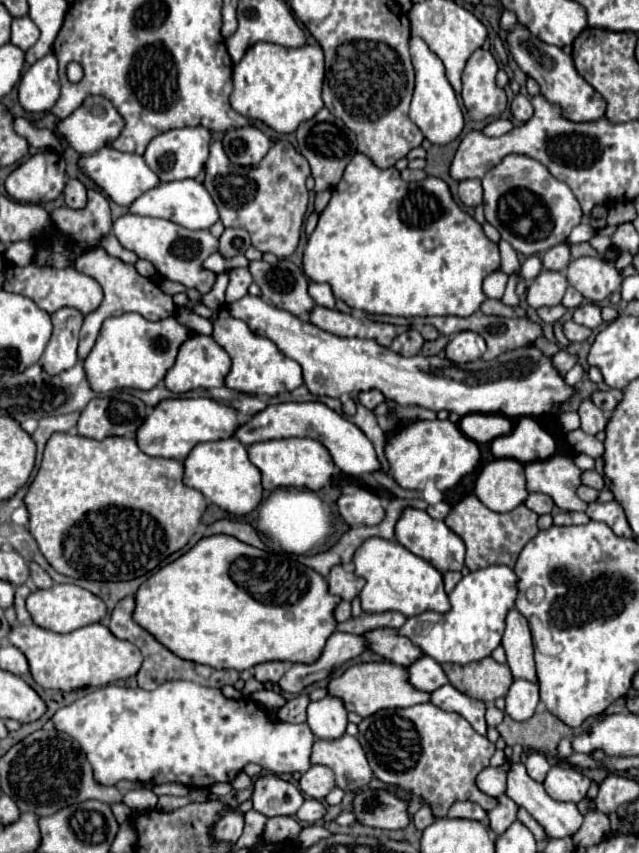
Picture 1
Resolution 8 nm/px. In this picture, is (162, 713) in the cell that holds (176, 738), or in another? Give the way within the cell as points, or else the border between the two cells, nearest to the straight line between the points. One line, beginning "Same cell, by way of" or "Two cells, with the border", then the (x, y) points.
Same cell, by way of (182, 740), (180, 722)

